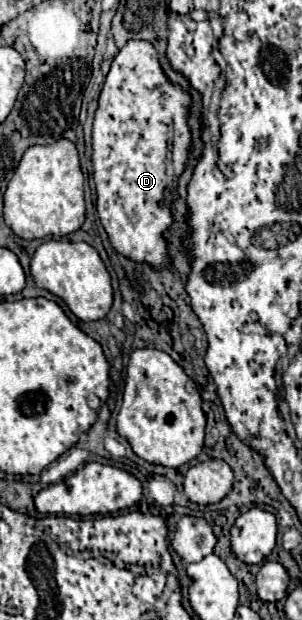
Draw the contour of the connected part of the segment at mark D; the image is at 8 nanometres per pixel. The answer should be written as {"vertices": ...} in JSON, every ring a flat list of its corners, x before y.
{"vertices":[[130,40,112,62,93,120,92,166,98,196,96,210,100,222,118,252,132,256,132,260,160,264,160,268,168,260,162,232,172,224,170,202,176,198,176,180,184,170,186,154,190,148,188,104,190,98,178,86,172,86,166,80,152,44,144,40]]}

